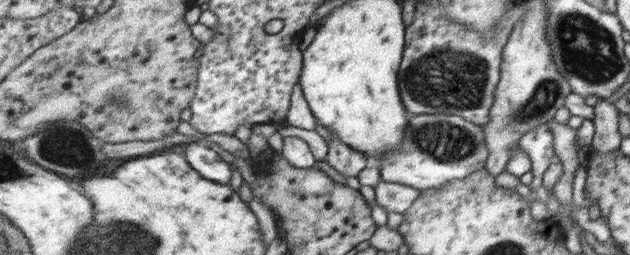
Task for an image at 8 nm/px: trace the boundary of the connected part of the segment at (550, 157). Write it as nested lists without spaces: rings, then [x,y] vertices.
[[[545,123],[534,130],[528,131],[521,138],[520,147],[525,150],[532,161],[533,180],[528,188],[530,194],[533,195],[533,191],[541,187],[544,182],[543,173],[557,159],[555,138],[553,138],[551,126]]]

